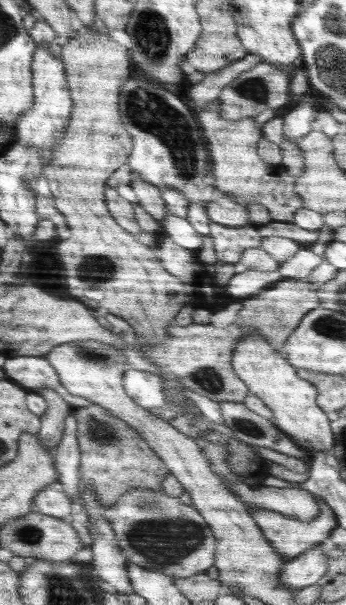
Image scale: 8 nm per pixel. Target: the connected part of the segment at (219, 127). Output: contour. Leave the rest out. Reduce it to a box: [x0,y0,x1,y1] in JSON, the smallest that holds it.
[195,106,302,221]

